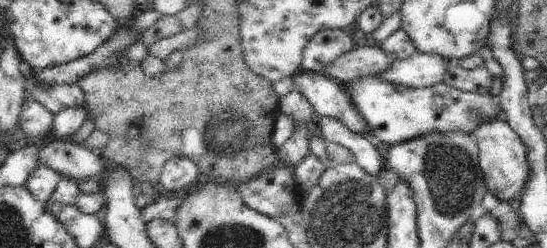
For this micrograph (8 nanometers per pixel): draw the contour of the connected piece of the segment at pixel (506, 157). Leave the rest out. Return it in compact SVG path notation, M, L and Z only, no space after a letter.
M500 116L491 122L482 122L473 136L478 143L478 162L483 172L486 190L500 202L521 200L530 178L530 165L527 146L517 132Z

